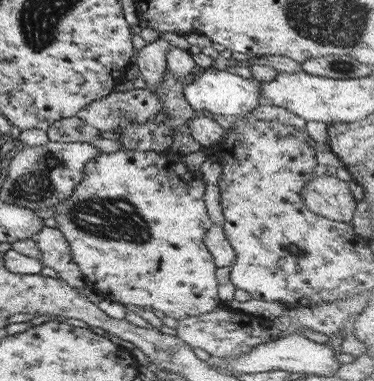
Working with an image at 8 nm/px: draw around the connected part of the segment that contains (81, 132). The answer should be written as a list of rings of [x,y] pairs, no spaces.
[[[76,116],[66,119],[60,119],[52,123],[46,129],[48,140],[51,142],[82,142],[90,143],[93,140],[100,139],[100,132],[96,128],[91,128],[78,120]]]

